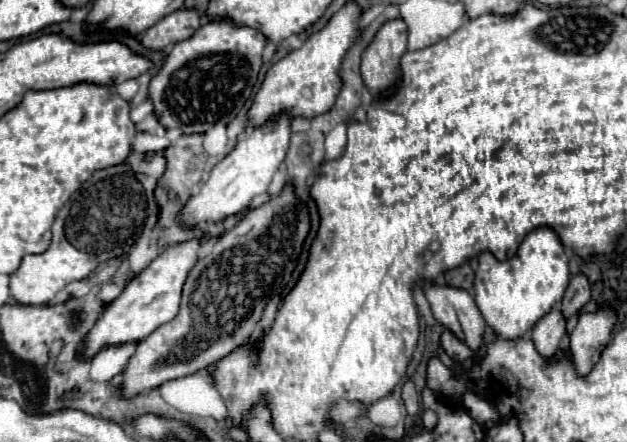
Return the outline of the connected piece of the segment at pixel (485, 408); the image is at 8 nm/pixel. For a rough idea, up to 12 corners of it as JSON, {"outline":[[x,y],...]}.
{"outline":[[477,394],[462,404],[481,425],[501,420],[499,412]]}

